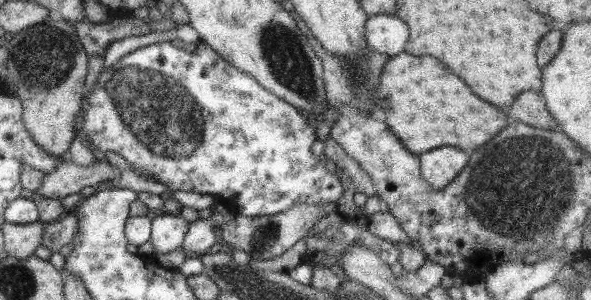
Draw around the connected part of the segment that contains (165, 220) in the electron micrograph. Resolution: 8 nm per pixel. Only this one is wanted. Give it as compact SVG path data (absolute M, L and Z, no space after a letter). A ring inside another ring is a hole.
M169 213L152 219L150 243L160 254L170 253L183 245L189 223L180 216Z

